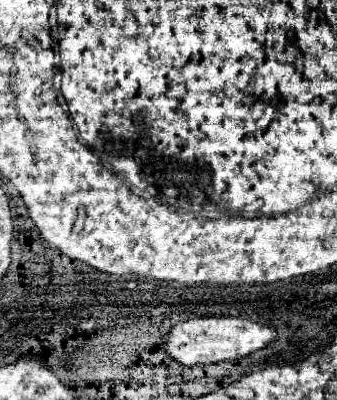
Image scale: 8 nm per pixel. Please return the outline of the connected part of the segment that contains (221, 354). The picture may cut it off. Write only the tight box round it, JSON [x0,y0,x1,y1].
[165,318,277,366]

